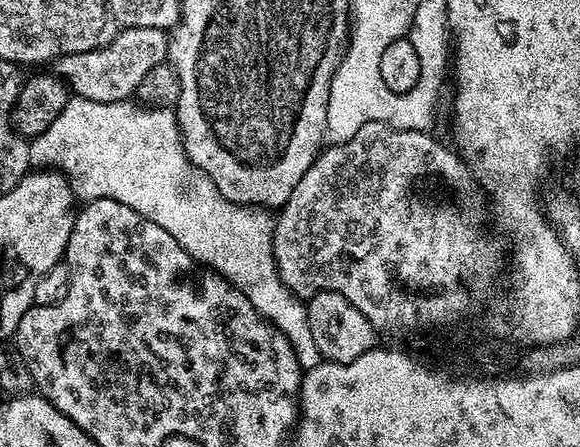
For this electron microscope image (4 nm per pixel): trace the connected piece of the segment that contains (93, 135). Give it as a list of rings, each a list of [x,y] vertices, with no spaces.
[[[74,96],[64,106],[64,110],[60,110],[56,122],[52,122],[52,126],[48,126],[48,130],[44,130],[44,134],[33,137],[29,141],[30,145],[30,163],[42,170],[57,170],[62,173],[70,182],[70,189],[74,191],[75,197],[79,201],[89,202],[91,200],[115,200],[124,206],[128,206],[132,210],[136,210],[144,218],[148,218],[152,222],[156,222],[156,226],[160,226],[160,230],[168,230],[168,234],[172,234],[172,238],[176,238],[176,242],[188,253],[193,260],[197,260],[199,264],[211,268],[213,272],[218,272],[227,280],[227,282],[238,288],[244,294],[244,298],[248,298],[248,302],[252,302],[252,306],[264,319],[270,321],[270,325],[280,334],[284,334],[284,338],[288,340],[294,348],[296,354],[296,362],[303,368],[314,368],[318,364],[323,363],[320,350],[316,346],[316,342],[312,338],[312,328],[308,322],[308,314],[306,313],[307,305],[300,302],[299,297],[290,292],[278,277],[276,264],[274,262],[274,220],[269,211],[234,204],[228,198],[224,198],[220,194],[220,190],[210,181],[207,176],[197,171],[190,159],[186,156],[186,151],[182,145],[182,132],[178,129],[178,117],[169,107],[166,106],[139,106],[130,100],[117,100],[116,102],[92,102],[88,98],[80,98]]]

